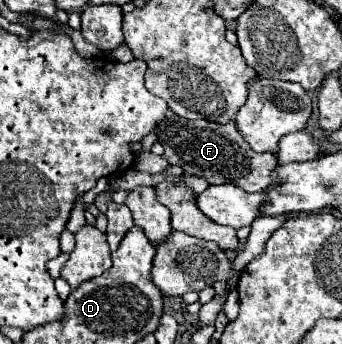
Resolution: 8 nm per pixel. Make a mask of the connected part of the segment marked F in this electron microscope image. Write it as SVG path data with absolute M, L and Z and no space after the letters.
M170 115L158 127L158 141L164 145L164 159L170 165L182 167L188 175L204 177L210 185L232 183L248 193L256 193L268 191L278 183L278 179L272 175L272 171L278 167L276 153L256 153L244 141L244 137L240 137L234 123L218 125L206 119L188 121L178 115Z

